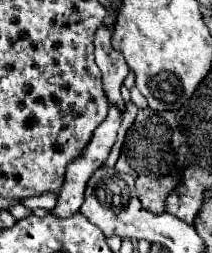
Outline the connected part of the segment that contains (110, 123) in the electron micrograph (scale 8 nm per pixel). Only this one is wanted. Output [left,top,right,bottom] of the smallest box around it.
[53,105,121,217]

